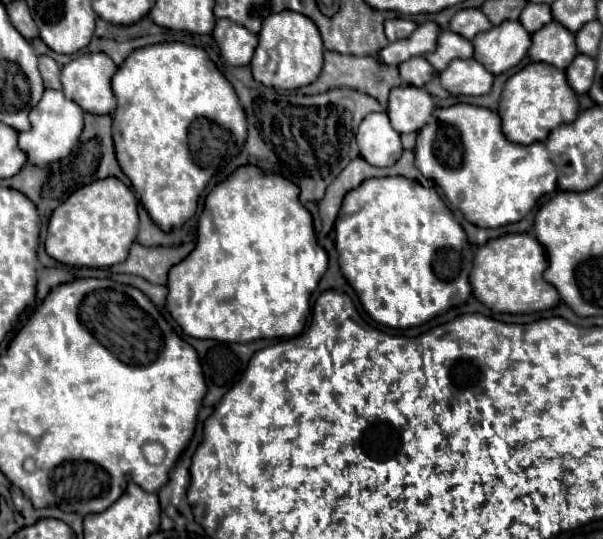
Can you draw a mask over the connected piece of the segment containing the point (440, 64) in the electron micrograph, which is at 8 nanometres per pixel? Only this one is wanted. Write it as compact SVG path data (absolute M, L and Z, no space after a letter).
M443 30L437 38L437 48L435 52L429 52L425 58L427 62L431 62L431 66L441 72L447 68L447 64L455 58L471 58L473 56L473 44L469 40L465 40L463 36L451 32L451 30Z

